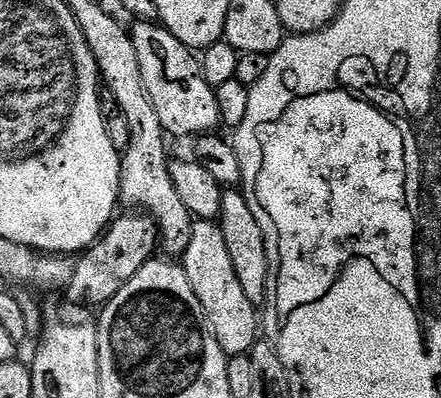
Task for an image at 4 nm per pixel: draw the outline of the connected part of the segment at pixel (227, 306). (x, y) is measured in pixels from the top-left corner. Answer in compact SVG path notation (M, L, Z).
M214 221L195 222L190 230L188 249L180 256L180 266L186 270L188 285L192 285L192 293L200 297L200 305L204 305L206 320L210 323L216 341L220 341L220 349L228 357L246 355L259 342L258 315L259 308L248 301L240 280L236 277L236 265L232 265L232 256L228 253L228 244L224 241L221 226Z

